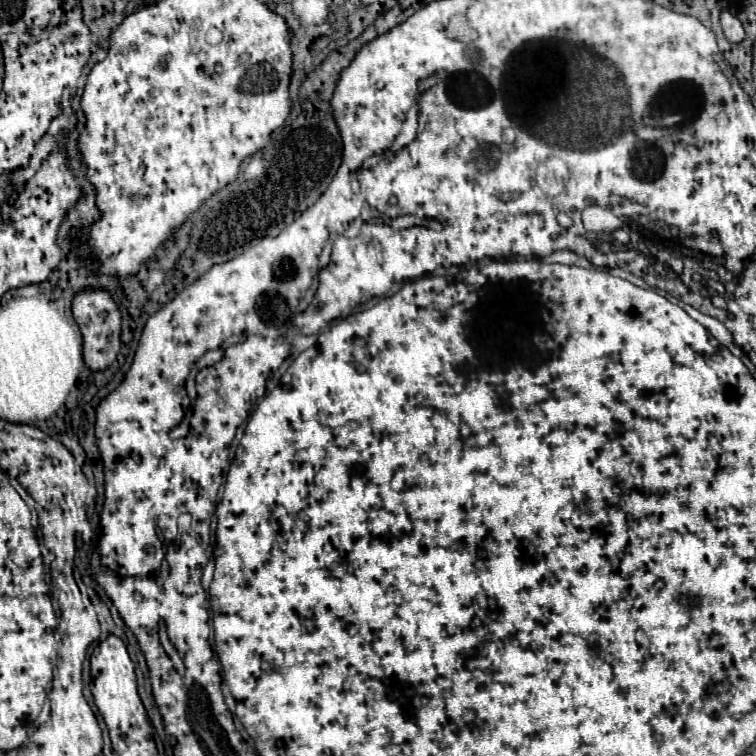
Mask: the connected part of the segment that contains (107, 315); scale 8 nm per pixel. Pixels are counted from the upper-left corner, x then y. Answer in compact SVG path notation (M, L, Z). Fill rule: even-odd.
M82 289L72 299L72 313L84 337L84 363L92 371L106 369L120 351L120 327L122 327L122 313L118 303L106 289Z

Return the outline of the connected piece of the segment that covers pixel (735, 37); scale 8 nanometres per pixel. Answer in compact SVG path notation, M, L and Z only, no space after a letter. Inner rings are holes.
M722 11L720 25L722 25L728 41L742 41L742 39L744 39L744 29L742 29L740 19L734 17L734 15L730 15L728 11Z

